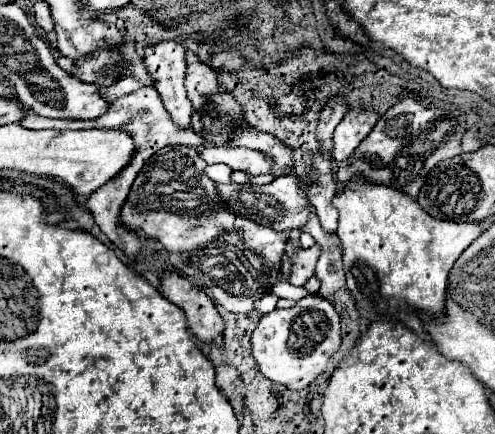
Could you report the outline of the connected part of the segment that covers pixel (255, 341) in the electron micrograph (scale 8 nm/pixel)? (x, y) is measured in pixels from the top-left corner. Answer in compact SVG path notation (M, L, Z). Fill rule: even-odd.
M305 296L297 300L293 308L265 314L253 332L251 344L253 358L257 360L265 378L285 384L293 390L305 388L325 372L329 360L341 346L339 314L327 298Z

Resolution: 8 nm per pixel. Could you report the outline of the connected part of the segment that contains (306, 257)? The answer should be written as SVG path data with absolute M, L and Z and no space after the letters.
M317 244L313 248L309 248L309 250L299 248L297 254L295 254L295 266L291 268L291 278L289 280L295 286L303 286L305 280L315 273L317 258L319 258L319 246Z

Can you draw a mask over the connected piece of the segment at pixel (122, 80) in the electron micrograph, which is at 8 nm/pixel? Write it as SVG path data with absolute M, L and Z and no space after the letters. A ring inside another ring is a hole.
M117 76L115 80L117 80L117 82L113 82L113 84L107 86L107 88L97 86L99 94L105 96L105 100L115 100L115 98L119 98L119 96L125 96L125 94L131 94L131 92L143 88L143 84L137 82L133 76L131 76L131 78L129 78L129 76Z

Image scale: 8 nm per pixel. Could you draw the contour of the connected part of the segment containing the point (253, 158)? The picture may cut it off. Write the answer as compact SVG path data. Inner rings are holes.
M199 148L201 158L207 164L223 162L231 170L241 170L247 174L271 174L271 158L261 152L251 152L249 148Z

